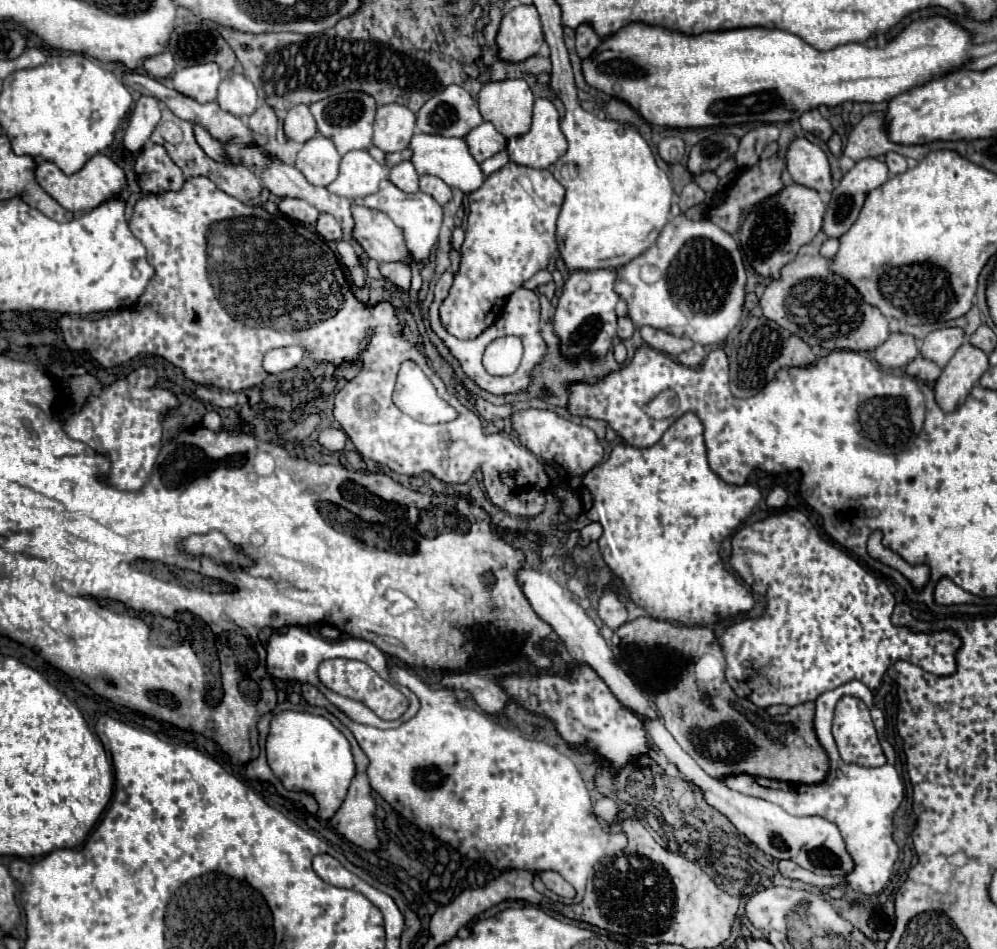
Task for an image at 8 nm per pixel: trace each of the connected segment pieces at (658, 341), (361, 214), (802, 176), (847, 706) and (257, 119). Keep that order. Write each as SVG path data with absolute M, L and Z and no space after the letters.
M643 326L641 328L641 338L651 346L651 348L657 348L669 356L679 356L681 352L693 348L693 340L689 338L677 338L677 336L671 336L663 330L657 330L657 328L651 328L651 326Z
M351 204L353 216L353 238L361 244L369 258L377 262L405 262L405 242L403 232L393 224L393 220L363 204Z
M795 138L787 150L787 170L791 178L817 192L831 192L833 178L825 152L807 138Z
M845 696L841 702L837 702L837 708L834 710L832 734L837 742L837 748L839 748L843 762L867 766L867 768L869 766L883 766L887 762L887 758L881 750L881 744L877 740L877 732L875 732L869 708L860 699Z
M261 104L249 116L249 128L259 138L273 138L277 128L279 128L279 120L275 116L275 110L271 106L267 106L267 104Z

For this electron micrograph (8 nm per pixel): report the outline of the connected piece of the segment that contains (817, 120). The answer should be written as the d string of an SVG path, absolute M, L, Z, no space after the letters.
M807 110L801 118L799 118L799 124L801 124L801 128L805 130L805 132L809 132L809 134L813 134L813 136L817 136L817 138L821 138L823 136L823 140L827 142L829 140L829 136L831 136L831 126L829 126L829 122L817 112L817 110Z

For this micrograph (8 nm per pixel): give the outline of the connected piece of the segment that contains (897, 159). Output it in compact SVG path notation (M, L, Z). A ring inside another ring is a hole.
M887 152L885 164L889 166L889 172L891 172L891 174L901 174L901 172L907 170L907 160L905 160L905 156L901 156L901 154L897 154L897 152Z

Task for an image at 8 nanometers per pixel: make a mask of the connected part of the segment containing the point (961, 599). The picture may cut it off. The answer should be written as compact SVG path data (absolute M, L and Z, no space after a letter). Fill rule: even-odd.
M949 578L939 580L937 588L935 588L935 602L941 606L953 606L953 604L975 604L977 598L969 592L965 592L963 588L959 588L957 584L953 584Z

